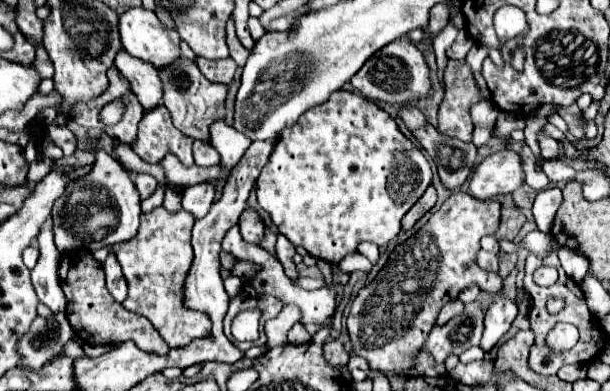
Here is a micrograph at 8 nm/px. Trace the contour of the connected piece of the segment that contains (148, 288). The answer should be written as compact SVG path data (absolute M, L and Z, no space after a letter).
M159 206L141 216L139 234L133 240L113 246L113 254L117 256L129 284L129 296L125 298L123 306L145 316L171 348L189 344L189 340L209 334L209 320L205 320L205 316L199 312L185 312L181 296L181 288L193 262L193 220L193 214L185 210L167 212L163 206Z

